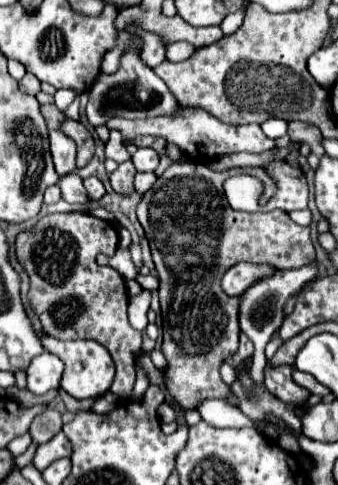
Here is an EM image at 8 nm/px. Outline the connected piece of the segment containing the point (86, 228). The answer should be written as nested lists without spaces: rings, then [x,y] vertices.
[[[72,211],[72,213],[54,213],[46,215],[38,221],[36,227],[24,231],[16,239],[16,255],[26,273],[30,275],[30,303],[36,311],[36,315],[42,321],[44,333],[54,339],[94,339],[102,343],[115,365],[115,377],[110,391],[120,395],[122,399],[130,397],[130,391],[136,381],[136,369],[134,351],[142,349],[142,333],[136,331],[128,323],[128,289],[124,277],[112,269],[112,267],[100,267],[96,263],[98,253],[114,255],[118,249],[118,231],[112,223],[96,219],[92,215],[86,215],[84,211]]]

